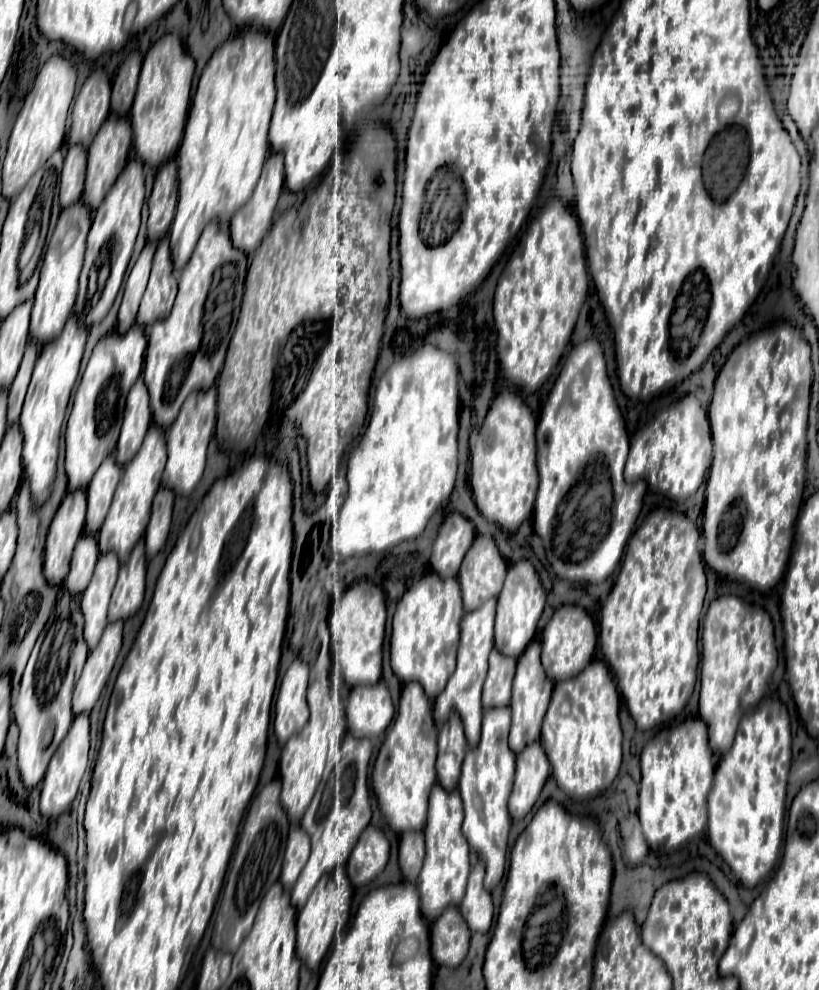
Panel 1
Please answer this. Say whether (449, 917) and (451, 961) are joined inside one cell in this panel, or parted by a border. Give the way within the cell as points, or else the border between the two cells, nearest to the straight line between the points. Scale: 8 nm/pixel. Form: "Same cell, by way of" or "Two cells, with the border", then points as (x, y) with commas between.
Same cell, by way of (462, 938)

